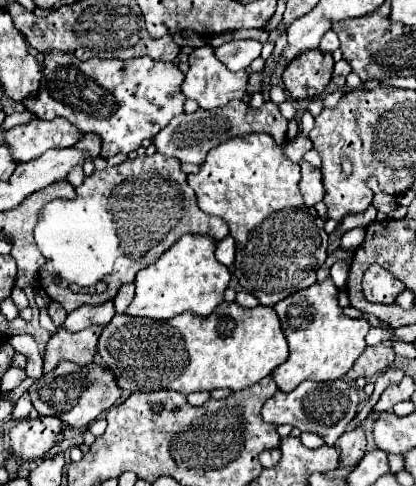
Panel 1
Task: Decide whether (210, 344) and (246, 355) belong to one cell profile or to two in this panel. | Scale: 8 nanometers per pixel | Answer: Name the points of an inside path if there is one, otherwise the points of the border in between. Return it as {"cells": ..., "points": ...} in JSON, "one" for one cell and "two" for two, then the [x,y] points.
{"cells":"one","points":[[228,350]]}

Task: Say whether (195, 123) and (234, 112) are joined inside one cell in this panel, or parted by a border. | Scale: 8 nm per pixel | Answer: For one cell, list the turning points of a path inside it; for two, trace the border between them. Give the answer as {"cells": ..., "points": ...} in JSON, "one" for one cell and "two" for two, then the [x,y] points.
{"cells":"one","points":[[214,122]]}

